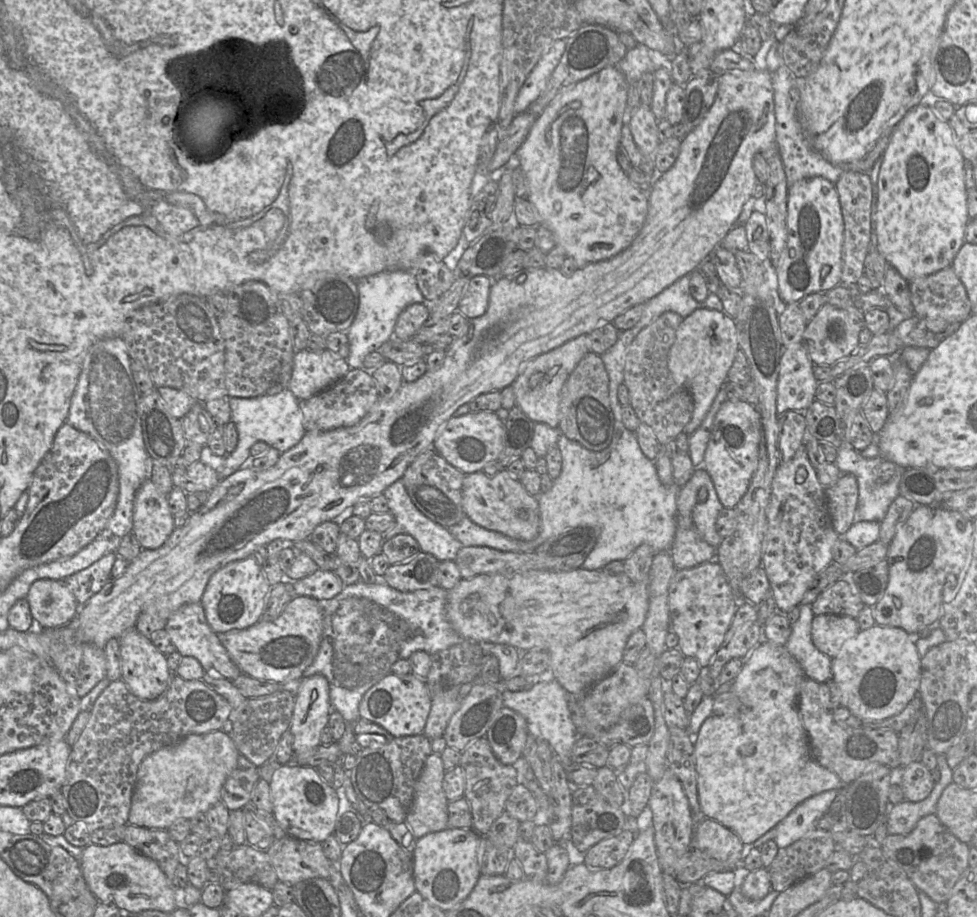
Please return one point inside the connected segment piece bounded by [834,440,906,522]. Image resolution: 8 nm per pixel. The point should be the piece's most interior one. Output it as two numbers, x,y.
874,500

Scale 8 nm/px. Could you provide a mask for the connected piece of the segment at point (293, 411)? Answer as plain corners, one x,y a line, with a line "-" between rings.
289,388
252,398
229,397
229,403
231,421
238,432
238,444
232,453
225,455
224,468
218,472
221,478
230,476
243,464
248,464
251,458
250,449
256,442
263,441
283,453
298,444
306,433
300,400

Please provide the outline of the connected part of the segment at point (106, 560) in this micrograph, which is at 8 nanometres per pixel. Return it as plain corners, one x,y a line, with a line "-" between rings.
115,552
108,553
89,567
62,580
75,596
79,607
111,579
111,570
117,556

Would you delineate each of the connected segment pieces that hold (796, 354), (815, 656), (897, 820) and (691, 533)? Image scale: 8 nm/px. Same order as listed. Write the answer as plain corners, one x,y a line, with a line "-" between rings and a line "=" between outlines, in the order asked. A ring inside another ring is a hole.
803,343
787,346
780,359
780,371
777,384
777,413
806,410
815,400
817,380
813,375
813,362
=
800,605
800,617
792,625
792,632
785,644
787,651
799,663
806,677
826,683
833,680
832,659
820,652
812,642
811,629
814,614
812,605
=
937,754
937,768
940,779
927,798
920,802
905,800
888,809
887,832
890,835
909,834
924,816
935,814
937,802
943,790
953,782
953,770
947,764
945,754
=
696,468
694,470
690,480
680,489
678,493
676,532
673,544
669,550
676,570
693,568
702,563
716,559
716,547
711,546
701,537
692,519
693,509
698,503
698,491
702,487
706,488
708,491
710,504
715,504
715,495
717,495
716,489
709,474
702,468

